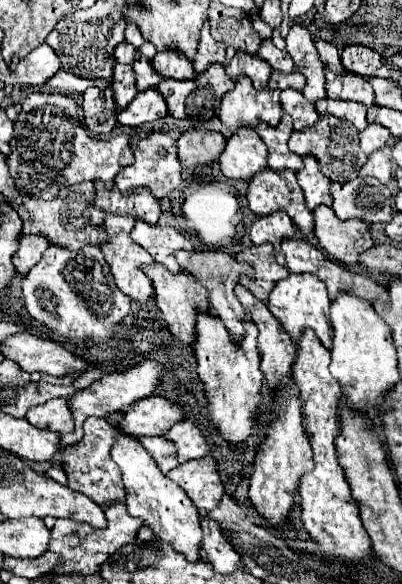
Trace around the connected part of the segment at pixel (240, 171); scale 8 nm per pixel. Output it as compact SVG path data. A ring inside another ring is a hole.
M240 126L228 140L220 154L220 170L226 178L250 180L258 170L266 166L268 150L254 128Z

